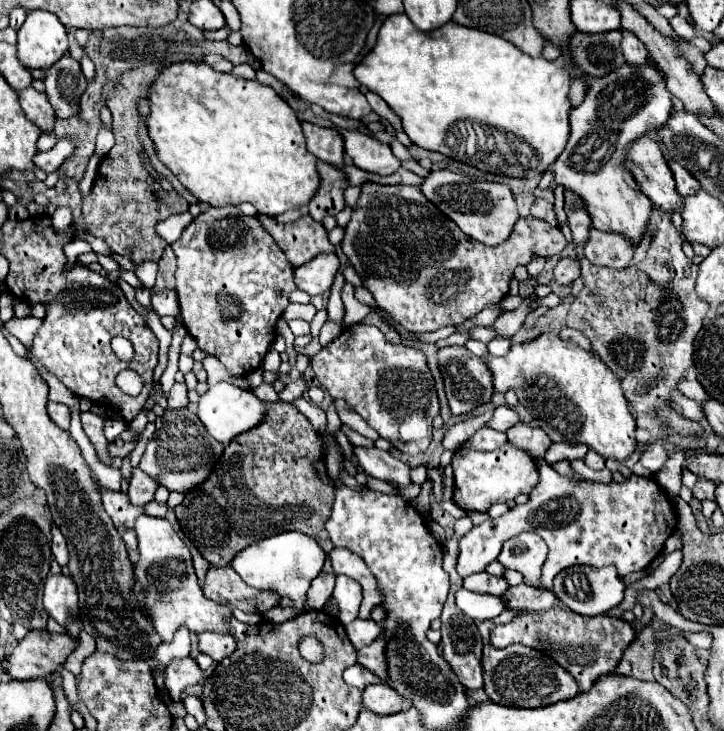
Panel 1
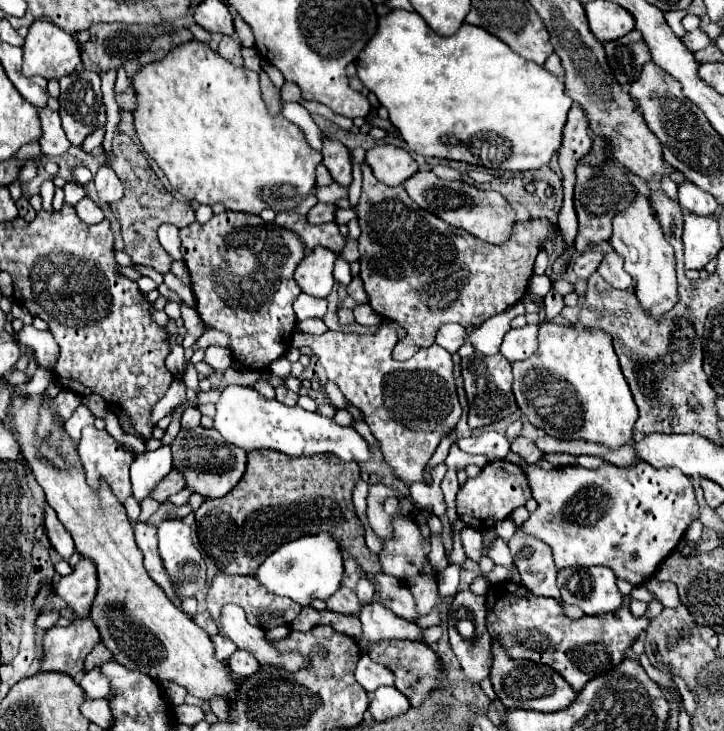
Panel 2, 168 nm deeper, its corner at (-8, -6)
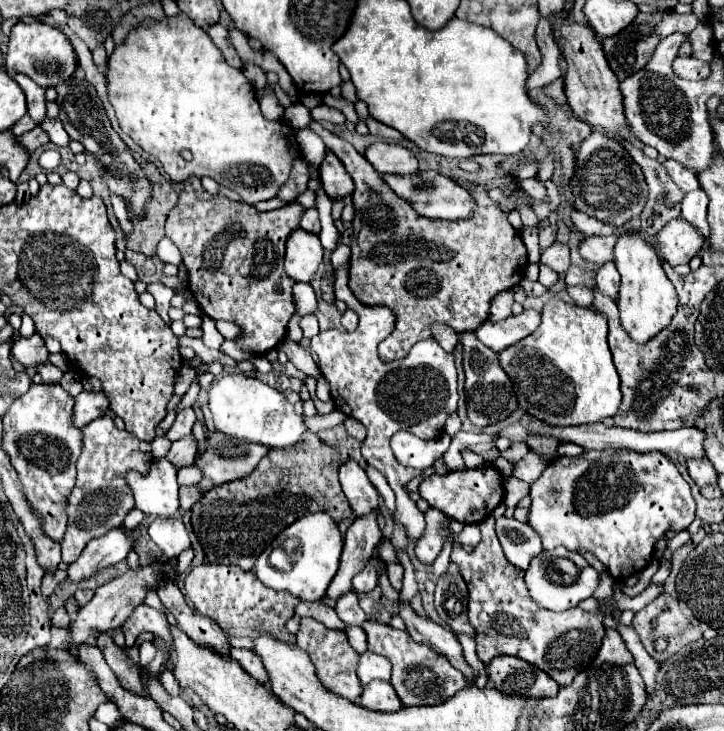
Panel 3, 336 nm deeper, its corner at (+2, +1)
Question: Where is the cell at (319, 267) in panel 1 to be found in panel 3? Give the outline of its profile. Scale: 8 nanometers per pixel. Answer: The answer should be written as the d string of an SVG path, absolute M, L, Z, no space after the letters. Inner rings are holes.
M296 228L286 242L286 258L284 258L286 274L296 282L310 284L318 272L322 254L324 250L320 246L318 236L302 232L302 228Z

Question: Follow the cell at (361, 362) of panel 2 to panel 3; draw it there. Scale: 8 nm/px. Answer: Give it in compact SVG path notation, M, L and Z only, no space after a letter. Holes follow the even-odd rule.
M348 266L336 270L336 298L342 298L348 308L358 316L358 328L354 332L324 330L310 340L312 352L318 356L318 368L322 376L330 382L330 396L338 410L346 416L360 420L368 436L362 442L364 460L382 472L396 494L396 512L394 518L404 524L410 538L420 538L424 532L424 514L410 500L404 486L420 478L422 472L406 468L394 460L390 438L398 430L408 430L422 440L432 440L442 434L446 418L456 412L456 368L454 356L438 346L436 340L420 340L414 344L412 352L394 362L382 362L378 356L377 345L387 338L395 328L396 317L384 306L366 306L352 296L348 288Z

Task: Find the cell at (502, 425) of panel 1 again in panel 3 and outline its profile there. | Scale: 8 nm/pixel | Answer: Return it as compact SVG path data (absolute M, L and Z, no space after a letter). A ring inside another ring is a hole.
M396 432L392 436L392 450L400 464L426 470L434 466L438 458L444 456L444 452L450 446L450 436L444 432L442 436L434 440L420 440L410 432Z

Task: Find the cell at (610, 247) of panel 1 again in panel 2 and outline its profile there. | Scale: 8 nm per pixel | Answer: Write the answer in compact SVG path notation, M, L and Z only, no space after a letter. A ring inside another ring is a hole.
M610 251L604 259L604 263L598 267L598 273L616 289L632 289L632 277L624 271L622 267L622 259L620 255L614 255L614 251Z

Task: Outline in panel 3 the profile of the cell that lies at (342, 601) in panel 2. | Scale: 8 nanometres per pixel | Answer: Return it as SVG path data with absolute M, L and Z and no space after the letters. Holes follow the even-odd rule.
M356 592L342 594L342 598L336 600L336 608L334 610L340 616L340 620L344 620L346 624L358 624L360 626L366 620L366 614L358 606L358 594Z

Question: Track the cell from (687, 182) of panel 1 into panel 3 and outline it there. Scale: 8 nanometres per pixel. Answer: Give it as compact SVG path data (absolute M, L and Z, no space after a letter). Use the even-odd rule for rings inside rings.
M702 188L686 192L682 198L682 218L688 220L692 226L700 230L700 234L708 240L708 222L706 222L706 206L708 206L708 196Z

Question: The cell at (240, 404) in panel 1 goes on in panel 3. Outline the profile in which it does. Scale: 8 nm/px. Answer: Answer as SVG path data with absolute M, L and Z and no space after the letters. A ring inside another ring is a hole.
M228 374L214 380L210 386L210 412L218 432L236 440L266 444L268 448L288 448L302 440L310 428L302 414L294 412L294 406L274 388L246 374ZM232 376L236 376L232 380Z

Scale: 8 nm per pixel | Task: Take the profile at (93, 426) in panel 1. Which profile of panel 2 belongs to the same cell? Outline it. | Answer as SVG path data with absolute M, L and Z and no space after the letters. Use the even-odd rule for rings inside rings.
M94 425L84 427L82 439L78 443L78 455L80 455L80 461L84 465L88 485L92 489L96 489L100 485L100 481L104 481L104 483L108 483L108 487L112 489L112 493L118 497L120 503L124 503L132 495L128 469L130 469L130 465L134 461L134 453L128 451L128 449L124 449L108 431L100 431Z

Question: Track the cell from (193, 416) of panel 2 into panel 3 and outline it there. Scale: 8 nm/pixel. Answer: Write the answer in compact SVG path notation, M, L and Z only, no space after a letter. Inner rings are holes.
M192 408L182 410L182 412L176 416L176 420L174 420L172 428L170 428L170 430L168 430L168 434L166 434L166 436L168 436L168 440L170 440L170 442L174 442L174 440L180 440L180 438L188 436L188 434L190 434L190 430L192 430L194 420L196 420L196 414L194 414L194 410L192 410Z

